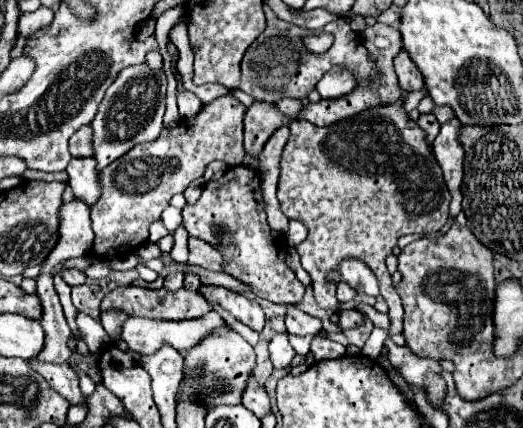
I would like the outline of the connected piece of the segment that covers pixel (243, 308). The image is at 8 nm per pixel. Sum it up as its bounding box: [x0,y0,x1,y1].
[200,286,264,332]

